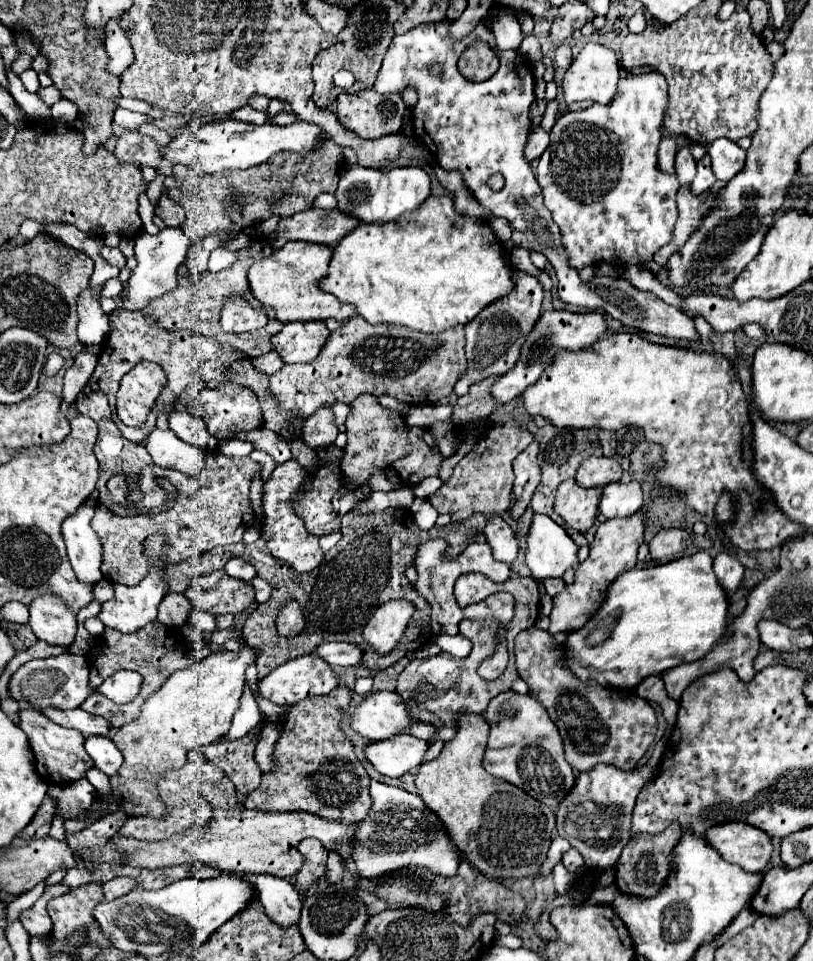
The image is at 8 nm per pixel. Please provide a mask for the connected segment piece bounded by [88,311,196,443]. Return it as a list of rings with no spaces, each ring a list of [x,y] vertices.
[[[118,311],[118,313],[110,313],[110,337],[104,341],[102,345],[102,353],[98,357],[98,365],[88,381],[88,387],[92,391],[102,391],[106,393],[108,397],[108,403],[110,403],[110,409],[112,409],[112,417],[114,417],[114,423],[116,427],[122,431],[122,435],[132,441],[132,443],[140,443],[140,441],[146,441],[146,437],[150,435],[150,429],[154,429],[154,423],[156,423],[156,415],[152,413],[152,417],[148,417],[148,421],[144,425],[140,425],[138,429],[136,427],[128,427],[124,425],[118,415],[116,415],[116,391],[118,391],[118,385],[120,385],[120,379],[134,367],[138,365],[138,361],[154,361],[158,363],[164,371],[166,371],[166,387],[160,395],[160,405],[156,405],[156,415],[158,415],[158,409],[168,403],[168,401],[174,401],[194,379],[196,379],[196,373],[190,371],[190,331],[166,331],[162,327],[156,325],[154,319],[142,315],[140,311]]]

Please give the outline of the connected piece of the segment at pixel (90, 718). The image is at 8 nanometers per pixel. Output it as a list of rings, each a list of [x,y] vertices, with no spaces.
[[[46,709],[42,711],[48,719],[52,719],[54,723],[62,725],[62,727],[70,727],[80,731],[84,737],[92,737],[92,735],[104,735],[108,737],[110,733],[110,723],[104,717],[96,717],[84,709],[70,709],[70,711],[60,711],[60,709]]]

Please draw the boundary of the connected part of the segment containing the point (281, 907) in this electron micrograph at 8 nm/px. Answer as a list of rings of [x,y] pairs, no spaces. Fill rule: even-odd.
[[[256,875],[258,899],[266,915],[280,927],[296,925],[300,919],[300,893],[290,885],[288,879],[278,879],[272,875]]]

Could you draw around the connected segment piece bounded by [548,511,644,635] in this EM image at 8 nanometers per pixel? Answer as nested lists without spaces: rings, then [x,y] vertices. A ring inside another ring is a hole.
[[[642,511],[626,517],[626,519],[608,519],[596,529],[594,543],[590,545],[590,555],[586,561],[582,561],[576,567],[574,573],[574,583],[566,585],[562,593],[558,593],[552,605],[550,613],[550,627],[548,633],[566,633],[566,631],[576,631],[590,621],[590,617],[600,609],[608,585],[622,575],[624,571],[630,571],[636,565],[636,553],[638,547],[644,543],[644,515]]]

